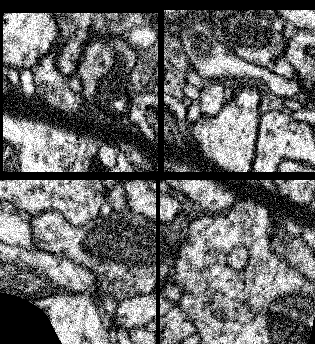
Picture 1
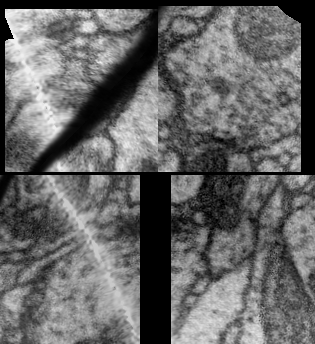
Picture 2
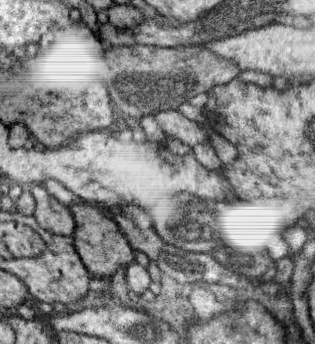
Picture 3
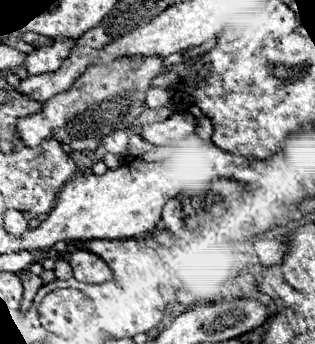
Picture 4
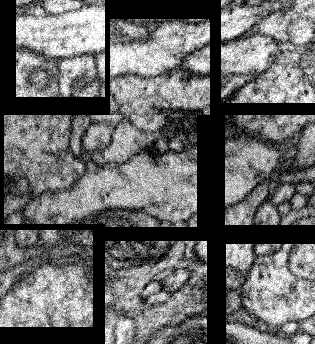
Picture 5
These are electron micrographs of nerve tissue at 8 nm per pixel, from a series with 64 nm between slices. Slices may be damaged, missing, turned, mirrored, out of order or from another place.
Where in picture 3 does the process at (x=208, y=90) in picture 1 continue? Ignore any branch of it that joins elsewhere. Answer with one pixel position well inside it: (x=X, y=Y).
(x=139, y=279)

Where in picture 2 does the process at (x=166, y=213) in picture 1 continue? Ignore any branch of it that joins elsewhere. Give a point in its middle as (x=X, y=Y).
(x=178, y=187)

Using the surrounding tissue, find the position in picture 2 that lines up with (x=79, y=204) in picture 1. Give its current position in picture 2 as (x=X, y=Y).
(x=194, y=239)

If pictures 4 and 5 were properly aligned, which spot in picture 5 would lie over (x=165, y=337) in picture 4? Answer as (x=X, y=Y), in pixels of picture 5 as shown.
(x=261, y=336)

